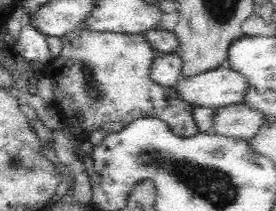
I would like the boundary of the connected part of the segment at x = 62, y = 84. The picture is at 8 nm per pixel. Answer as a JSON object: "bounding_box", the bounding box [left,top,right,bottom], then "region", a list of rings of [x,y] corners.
{"bounding_box":[44,25,203,137],"region":[[[88,25],[76,28],[62,37],[62,51],[56,59],[51,59],[45,67],[44,75],[52,80],[52,90],[55,96],[55,108],[61,114],[63,123],[70,126],[73,122],[80,123],[82,128],[90,132],[102,125],[106,132],[117,132],[129,121],[141,117],[157,117],[164,120],[177,136],[192,137],[203,133],[197,126],[193,116],[194,105],[183,100],[180,92],[163,88],[153,82],[150,69],[158,52],[146,39],[144,34],[129,34],[121,32],[99,32]]]}

